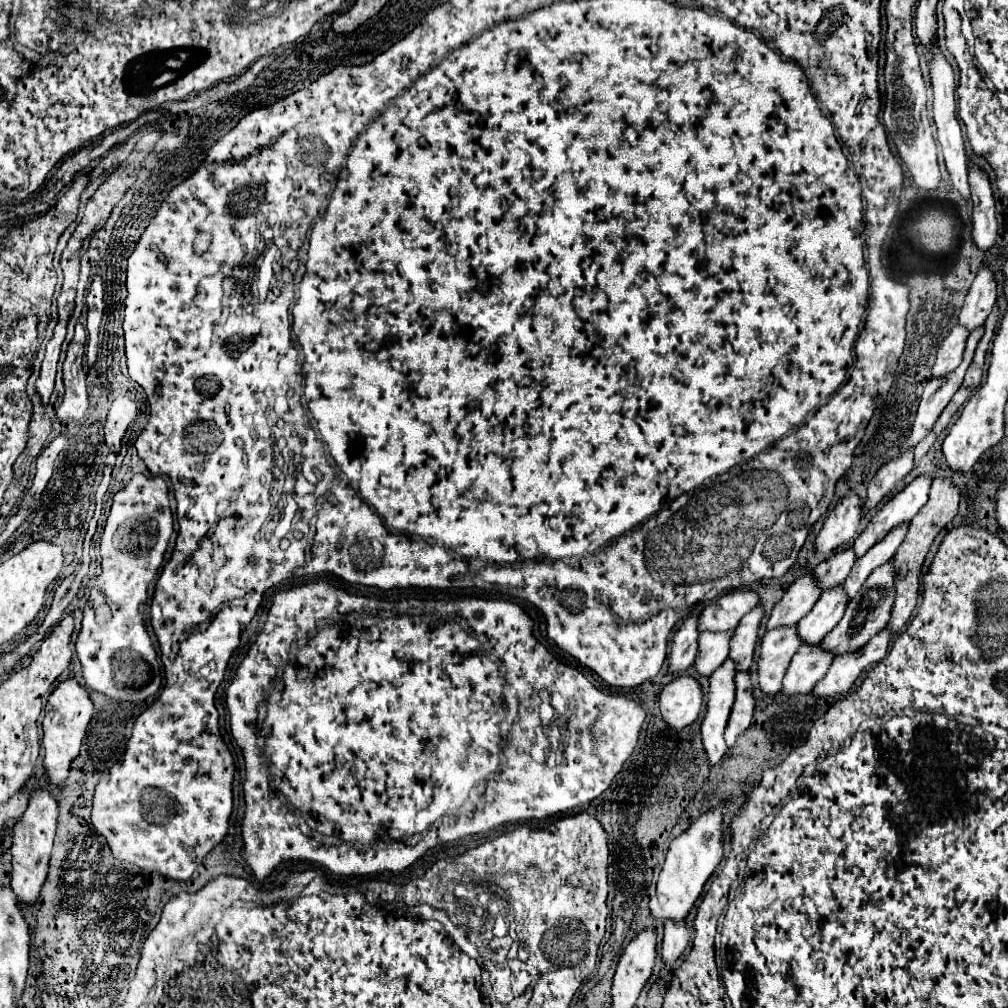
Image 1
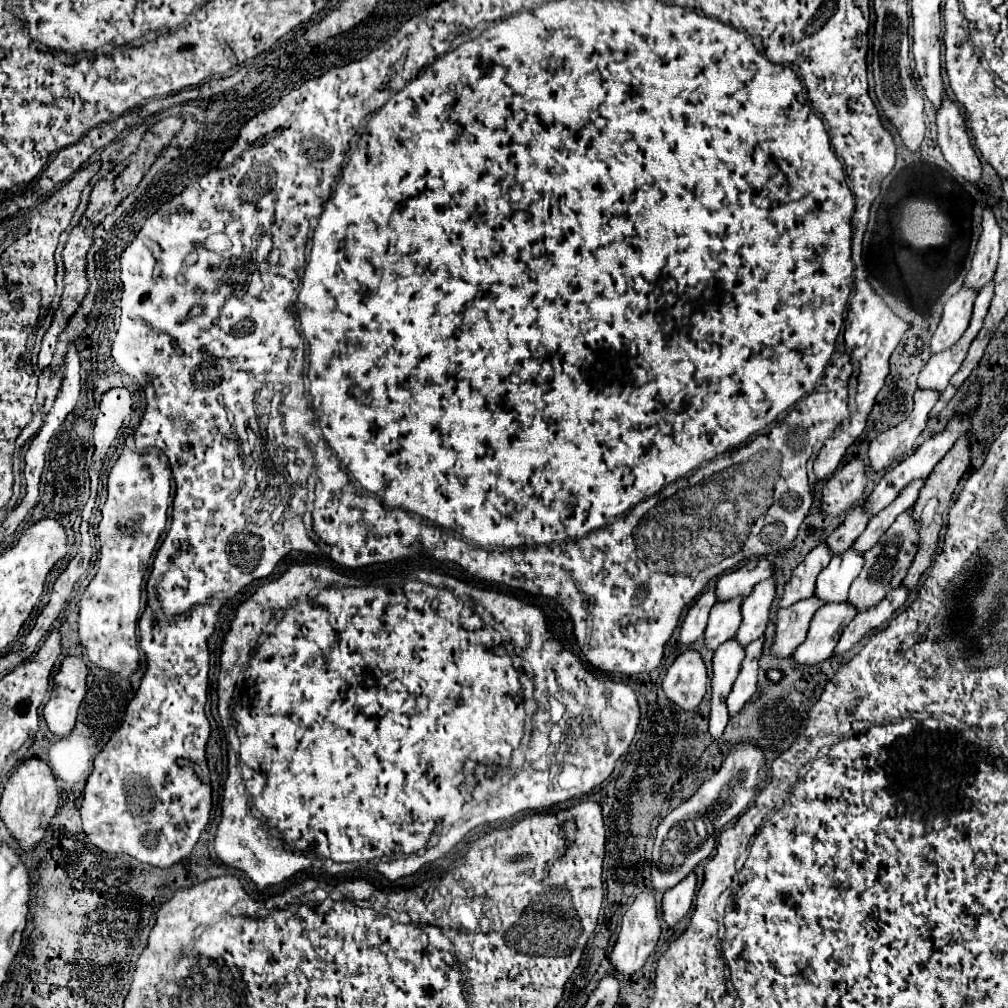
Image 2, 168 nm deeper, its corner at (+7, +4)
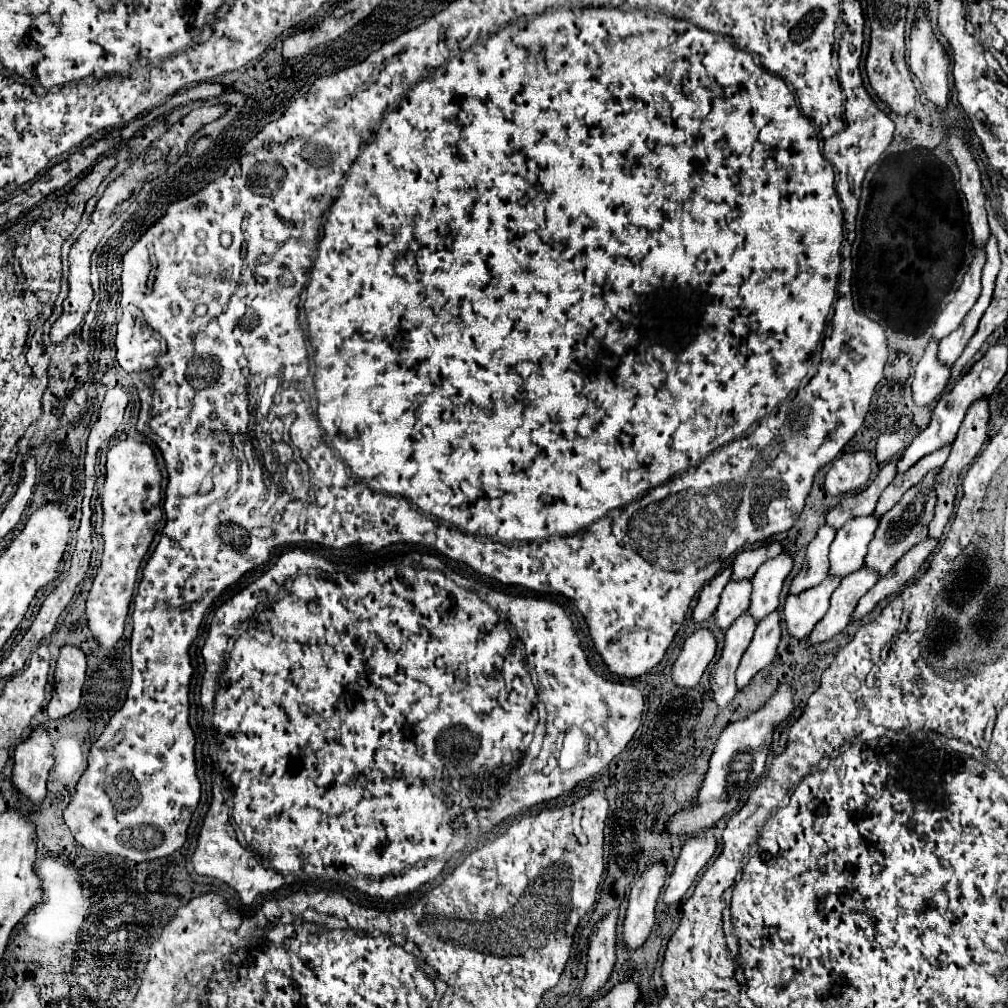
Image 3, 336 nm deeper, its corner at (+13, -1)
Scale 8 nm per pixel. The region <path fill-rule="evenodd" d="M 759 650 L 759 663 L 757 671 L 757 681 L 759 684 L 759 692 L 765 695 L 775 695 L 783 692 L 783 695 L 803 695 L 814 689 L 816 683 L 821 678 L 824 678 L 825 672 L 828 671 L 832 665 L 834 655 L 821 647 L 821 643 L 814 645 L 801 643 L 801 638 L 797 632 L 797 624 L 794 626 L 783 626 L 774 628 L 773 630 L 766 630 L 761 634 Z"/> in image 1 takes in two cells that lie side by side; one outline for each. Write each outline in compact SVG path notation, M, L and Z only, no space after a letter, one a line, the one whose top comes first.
M797 624L766 630L761 634L757 671L760 693L775 695L781 692L785 672L800 645Z
M801 643L800 648L798 648L796 654L794 654L785 672L783 688L781 688L783 695L803 695L803 693L812 691L816 683L818 683L821 678L824 678L825 672L827 672L830 665L832 665L833 659L834 655L830 654L824 647L821 647L821 643L814 645Z

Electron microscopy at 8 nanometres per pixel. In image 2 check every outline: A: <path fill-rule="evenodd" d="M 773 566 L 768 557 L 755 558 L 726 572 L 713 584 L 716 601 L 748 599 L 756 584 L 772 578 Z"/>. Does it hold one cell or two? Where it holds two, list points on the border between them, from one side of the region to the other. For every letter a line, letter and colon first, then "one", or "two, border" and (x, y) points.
A: one

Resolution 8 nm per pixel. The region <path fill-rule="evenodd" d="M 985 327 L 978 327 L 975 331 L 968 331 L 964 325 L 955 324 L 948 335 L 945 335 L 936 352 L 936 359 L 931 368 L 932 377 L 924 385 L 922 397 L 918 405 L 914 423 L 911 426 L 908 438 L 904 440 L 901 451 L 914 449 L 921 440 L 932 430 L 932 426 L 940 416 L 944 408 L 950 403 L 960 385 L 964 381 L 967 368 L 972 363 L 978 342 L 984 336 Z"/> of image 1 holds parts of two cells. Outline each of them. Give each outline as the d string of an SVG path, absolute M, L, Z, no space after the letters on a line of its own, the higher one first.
M955 324L945 335L936 352L936 359L931 368L932 377L947 375L962 363L967 338L970 331L964 325Z
M984 325L970 333L966 341L962 363L955 370L952 370L947 375L928 379L923 388L910 434L904 440L902 452L910 448L914 449L932 430L932 426L936 423L941 412L944 411L944 408L950 403L950 400L962 385L965 372L972 363L978 342L984 336L984 333Z

